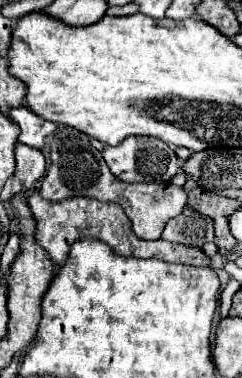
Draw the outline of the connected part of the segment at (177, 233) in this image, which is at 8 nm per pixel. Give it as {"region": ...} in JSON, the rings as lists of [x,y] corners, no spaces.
{"region":[[[186,206],[180,216],[172,218],[166,224],[162,232],[162,240],[186,244],[186,246],[202,246],[204,242],[214,240],[214,224],[208,216],[202,216]]]}

